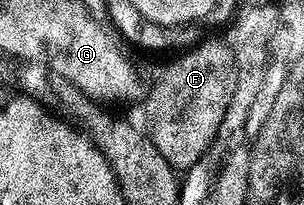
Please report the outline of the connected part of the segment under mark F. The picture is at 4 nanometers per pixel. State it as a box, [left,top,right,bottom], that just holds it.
[145,39,238,171]

